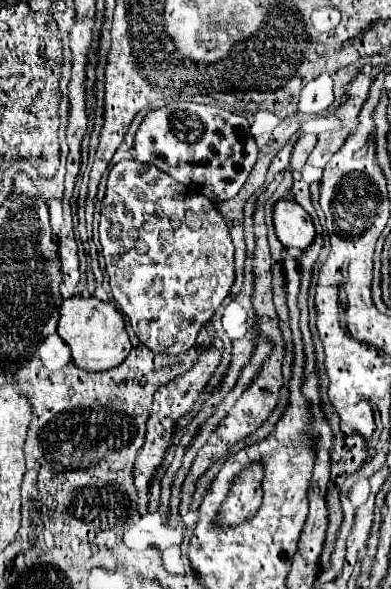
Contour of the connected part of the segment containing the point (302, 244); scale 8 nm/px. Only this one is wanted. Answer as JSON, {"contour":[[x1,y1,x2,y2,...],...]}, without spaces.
{"contour":[[279,199,273,207,273,227,283,247,307,249,315,237,309,213,293,199]]}

